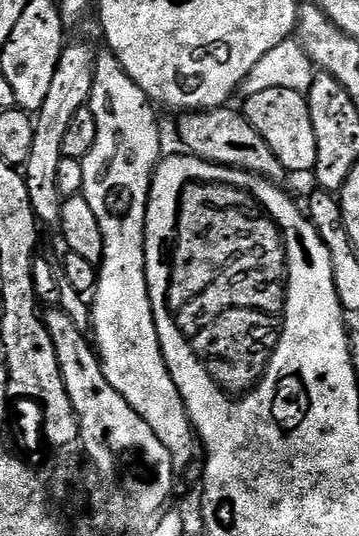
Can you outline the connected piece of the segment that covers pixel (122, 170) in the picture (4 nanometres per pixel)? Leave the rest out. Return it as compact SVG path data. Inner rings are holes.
M105 49L97 55L95 61L95 81L91 85L91 97L87 104L91 113L95 117L95 143L90 151L81 160L83 165L83 185L81 186L81 194L85 196L87 205L91 205L91 210L95 213L95 218L99 220L99 229L103 229L103 257L99 264L97 272L97 290L91 296L92 308L92 330L91 339L95 344L97 358L101 360L101 368L107 377L107 381L111 381L111 389L115 389L115 393L119 393L123 397L123 401L127 401L127 405L131 405L131 409L135 409L135 413L139 413L139 417L143 417L143 421L147 421L147 425L155 432L155 437L159 437L159 441L163 441L167 451L171 453L172 473L175 477L181 477L189 467L197 450L195 440L195 432L193 423L189 419L187 409L183 405L183 397L179 397L179 389L175 387L175 381L171 379L171 373L167 369L167 361L163 357L163 349L159 345L159 333L155 325L155 317L151 309L151 297L149 296L149 286L147 285L147 273L145 272L145 222L147 221L147 205L149 204L149 190L153 184L153 172L157 170L158 163L163 158L161 152L161 127L157 124L158 108L147 97L147 93L143 93L143 89L139 89L139 85L135 85L135 81L131 81L131 77L123 69L123 65L113 52Z

